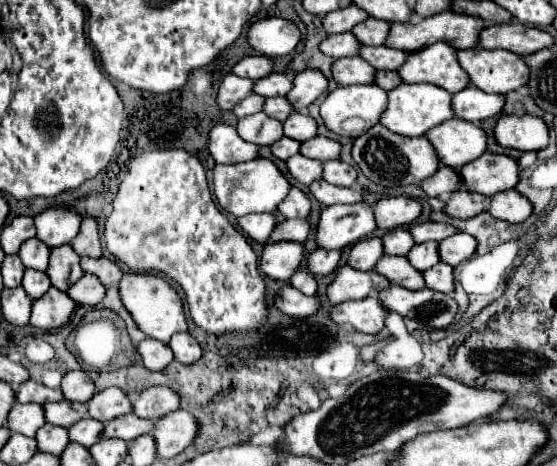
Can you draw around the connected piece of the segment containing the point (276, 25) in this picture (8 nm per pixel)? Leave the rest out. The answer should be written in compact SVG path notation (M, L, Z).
M268 17L252 23L248 29L248 41L250 45L266 57L282 57L290 55L296 45L300 43L302 35L294 21L280 19L280 17Z

